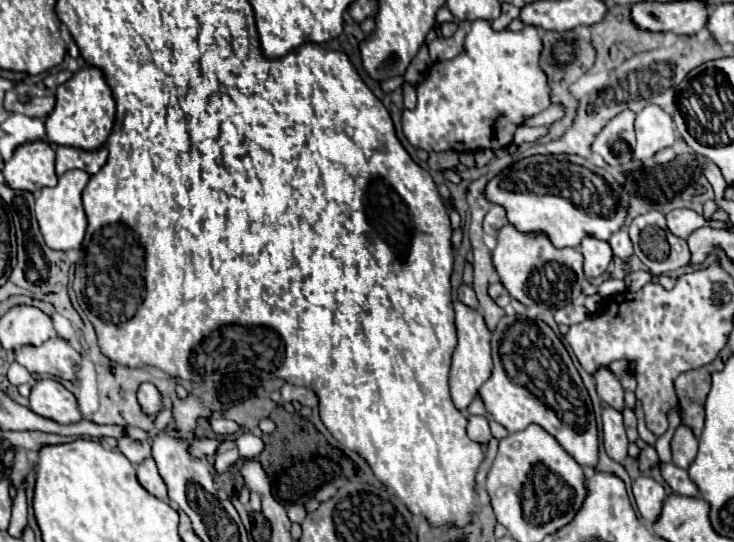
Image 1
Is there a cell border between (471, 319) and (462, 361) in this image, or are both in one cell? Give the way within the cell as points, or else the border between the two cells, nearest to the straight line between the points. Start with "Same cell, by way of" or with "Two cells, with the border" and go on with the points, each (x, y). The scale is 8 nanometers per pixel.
Same cell, by way of (462, 337)

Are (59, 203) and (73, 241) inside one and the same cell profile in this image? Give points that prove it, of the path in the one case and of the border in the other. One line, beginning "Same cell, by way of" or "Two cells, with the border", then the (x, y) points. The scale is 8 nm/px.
Same cell, by way of (64, 225)

